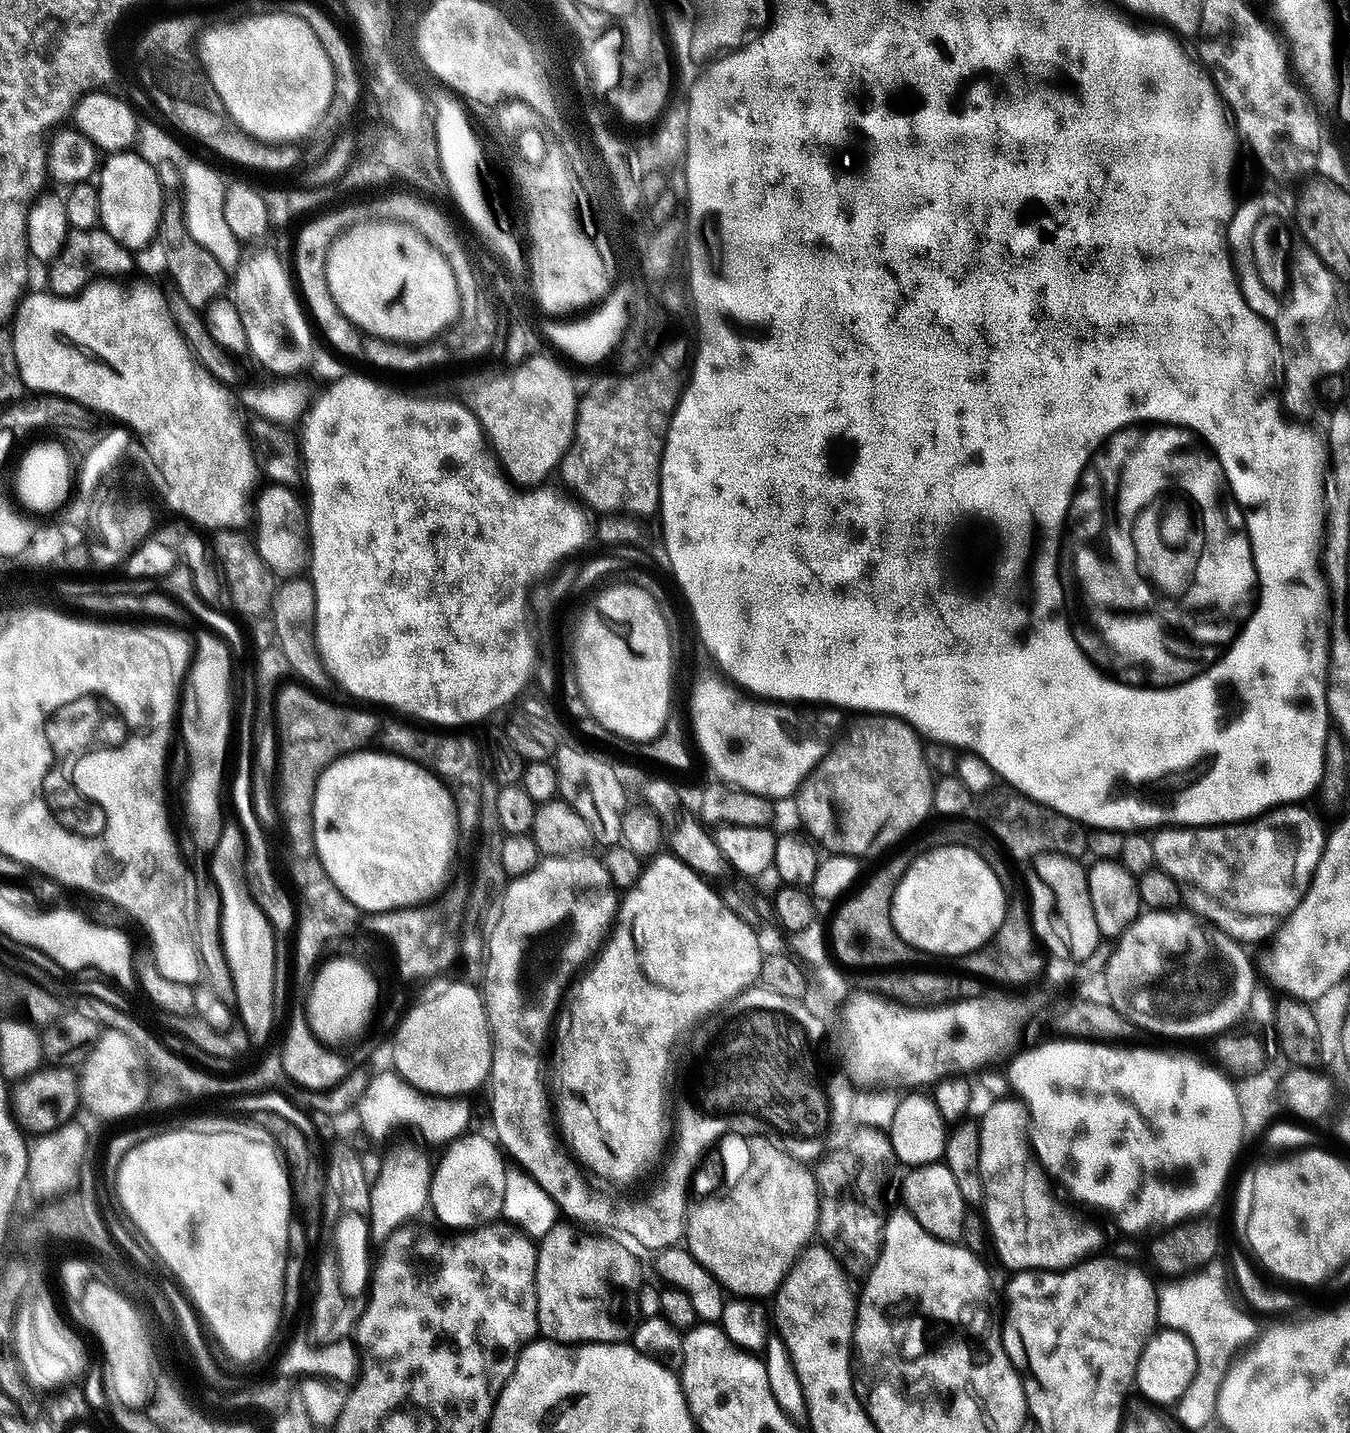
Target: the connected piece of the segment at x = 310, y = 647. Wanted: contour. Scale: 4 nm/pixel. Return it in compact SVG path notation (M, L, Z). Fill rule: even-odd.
M285 579L277 587L270 617L276 627L276 644L282 650L282 654L286 654L286 659L292 667L292 676L316 690L320 690L324 683L329 683L329 674L316 648L316 595L312 589L311 579Z

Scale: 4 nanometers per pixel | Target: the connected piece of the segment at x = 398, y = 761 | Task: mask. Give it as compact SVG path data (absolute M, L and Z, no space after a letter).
M383 750L340 756L321 774L313 800L312 847L330 881L361 913L391 914L427 905L444 888L456 856L458 809L447 784L427 768Z

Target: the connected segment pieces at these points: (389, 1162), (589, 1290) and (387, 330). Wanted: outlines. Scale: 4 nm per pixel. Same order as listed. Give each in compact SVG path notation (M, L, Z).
M400 1144L388 1152L388 1157L380 1164L380 1173L371 1181L369 1190L370 1208L367 1216L371 1235L377 1241L387 1240L395 1228L403 1228L420 1211L429 1207L428 1191L432 1181L433 1165L428 1164L428 1156L423 1147L415 1148L412 1144Z
M560 1220L538 1240L535 1292L539 1335L573 1346L627 1341L640 1320L637 1291L644 1278L642 1268L622 1243L577 1228Z
M378 220L372 221L366 225L355 225L353 228L348 228L330 246L328 257L326 258L325 276L326 282L330 286L330 294L334 298L334 302L338 302L338 310L342 310L342 314L346 318L350 318L350 322L356 325L361 333L370 336L380 336L384 340L395 340L407 344L431 341L428 340L431 336L436 336L438 334L440 336L441 333L450 328L450 326L457 321L460 314L458 286L454 282L454 274L450 270L446 258L422 233L416 231L410 224L403 224L392 220Z

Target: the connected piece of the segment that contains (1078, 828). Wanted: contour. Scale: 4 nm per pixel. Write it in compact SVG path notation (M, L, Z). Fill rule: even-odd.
M1007 786L993 787L991 792L983 793L982 800L984 800L983 827L995 837L1001 849L1003 849L1013 861L1024 860L1024 862L1031 862L1036 856L1041 856L1047 852L1057 852L1059 856L1080 858L1083 857L1082 854L1085 855L1085 853L1089 851L1089 829L1085 827L1085 825L1080 824L1074 818L1070 818L1058 810L1047 808L1045 804L1039 804L1038 801L1030 799L1022 792L1017 792L1014 788Z

